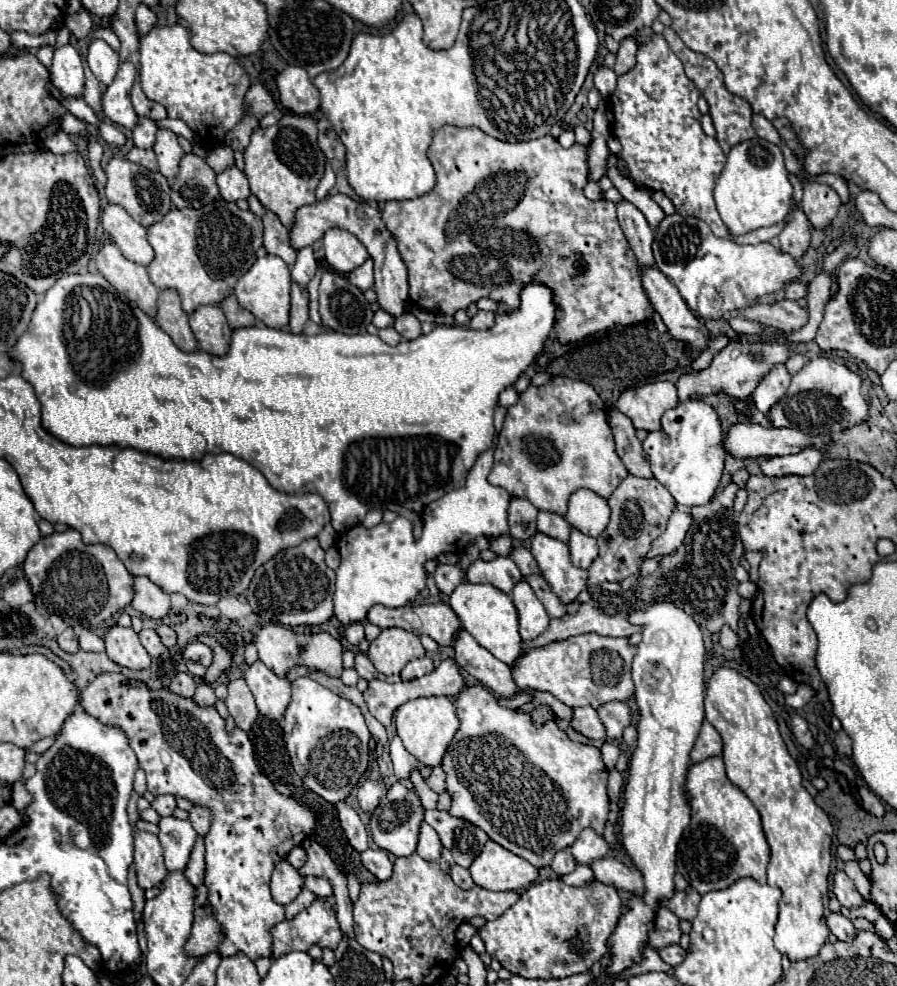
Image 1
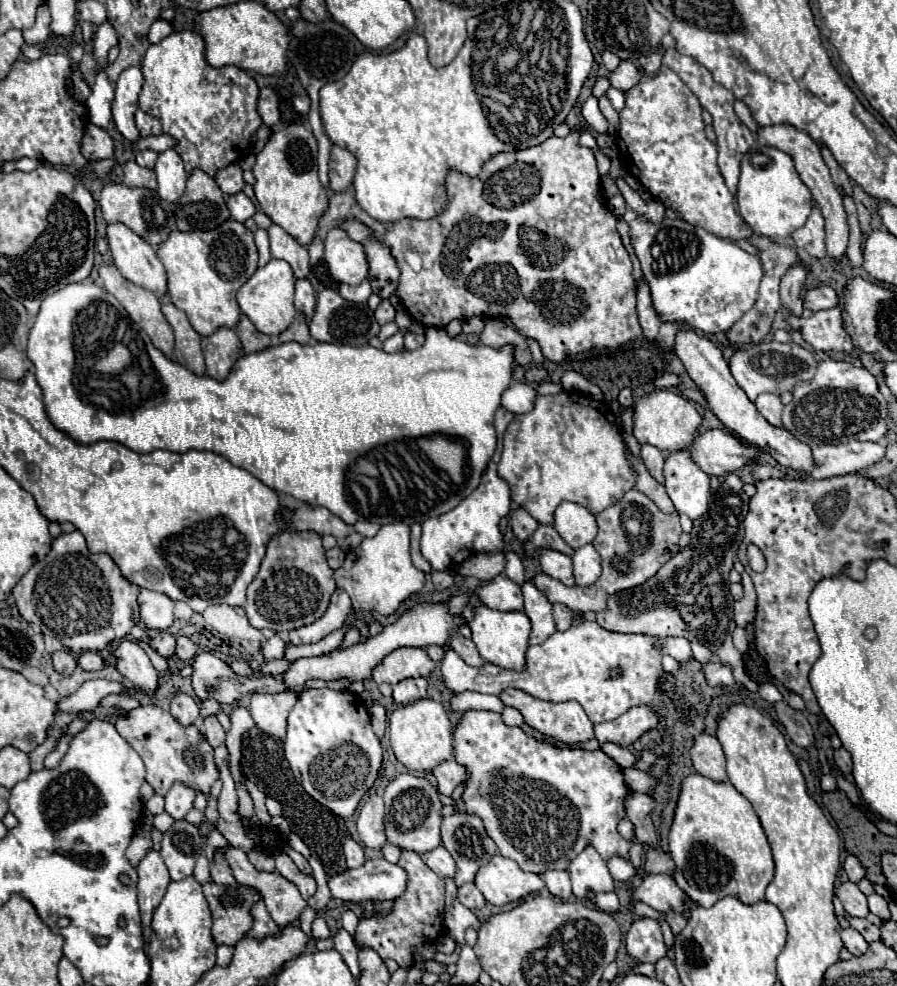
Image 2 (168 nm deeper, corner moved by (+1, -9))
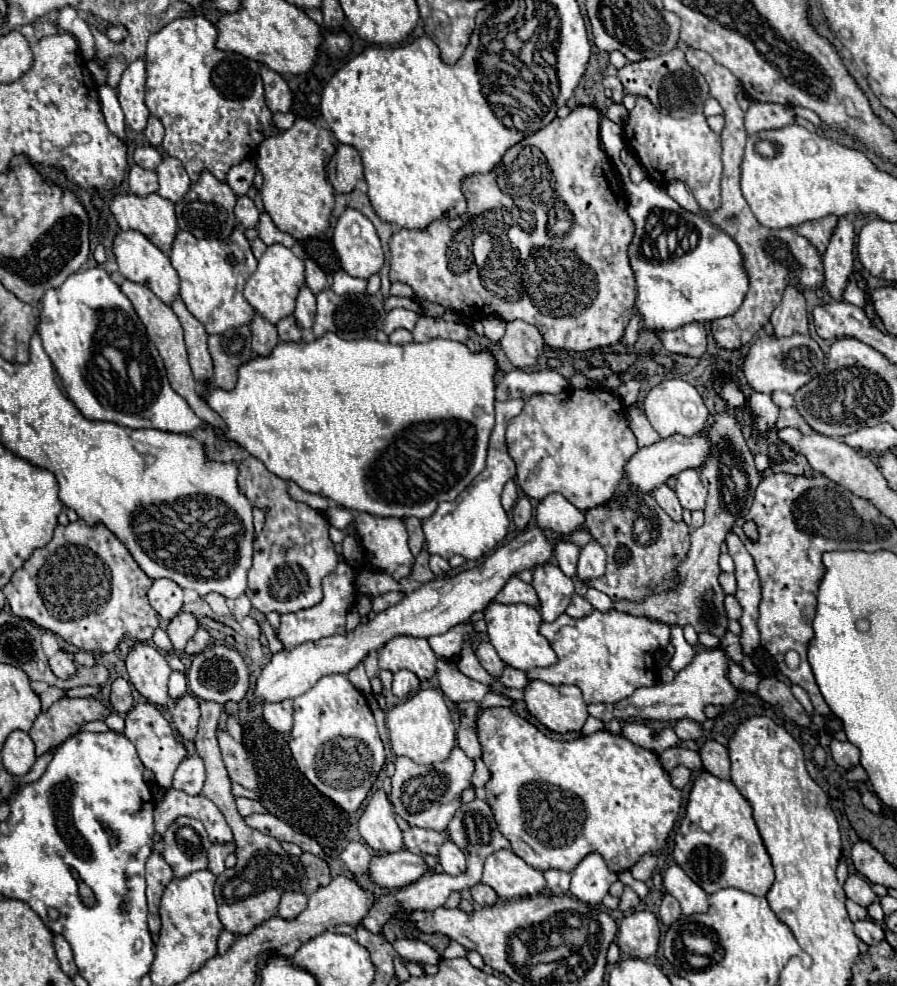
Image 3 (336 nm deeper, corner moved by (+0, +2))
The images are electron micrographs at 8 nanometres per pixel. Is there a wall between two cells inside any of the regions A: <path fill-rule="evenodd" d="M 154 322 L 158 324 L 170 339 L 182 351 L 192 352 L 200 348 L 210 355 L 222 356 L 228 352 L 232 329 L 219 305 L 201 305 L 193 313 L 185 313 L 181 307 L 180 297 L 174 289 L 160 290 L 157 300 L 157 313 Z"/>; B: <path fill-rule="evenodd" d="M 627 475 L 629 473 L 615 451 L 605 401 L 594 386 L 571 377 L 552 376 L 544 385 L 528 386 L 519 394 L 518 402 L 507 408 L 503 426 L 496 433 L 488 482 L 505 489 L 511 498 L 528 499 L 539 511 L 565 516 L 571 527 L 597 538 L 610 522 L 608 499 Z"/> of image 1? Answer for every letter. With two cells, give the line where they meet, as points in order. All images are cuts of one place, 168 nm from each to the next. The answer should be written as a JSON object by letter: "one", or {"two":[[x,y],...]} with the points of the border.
{"A":{"two":[[189,314],[189,327],[199,347]]},"B":{"two":[[607,500],[590,488],[578,488],[567,501],[565,516]]}}

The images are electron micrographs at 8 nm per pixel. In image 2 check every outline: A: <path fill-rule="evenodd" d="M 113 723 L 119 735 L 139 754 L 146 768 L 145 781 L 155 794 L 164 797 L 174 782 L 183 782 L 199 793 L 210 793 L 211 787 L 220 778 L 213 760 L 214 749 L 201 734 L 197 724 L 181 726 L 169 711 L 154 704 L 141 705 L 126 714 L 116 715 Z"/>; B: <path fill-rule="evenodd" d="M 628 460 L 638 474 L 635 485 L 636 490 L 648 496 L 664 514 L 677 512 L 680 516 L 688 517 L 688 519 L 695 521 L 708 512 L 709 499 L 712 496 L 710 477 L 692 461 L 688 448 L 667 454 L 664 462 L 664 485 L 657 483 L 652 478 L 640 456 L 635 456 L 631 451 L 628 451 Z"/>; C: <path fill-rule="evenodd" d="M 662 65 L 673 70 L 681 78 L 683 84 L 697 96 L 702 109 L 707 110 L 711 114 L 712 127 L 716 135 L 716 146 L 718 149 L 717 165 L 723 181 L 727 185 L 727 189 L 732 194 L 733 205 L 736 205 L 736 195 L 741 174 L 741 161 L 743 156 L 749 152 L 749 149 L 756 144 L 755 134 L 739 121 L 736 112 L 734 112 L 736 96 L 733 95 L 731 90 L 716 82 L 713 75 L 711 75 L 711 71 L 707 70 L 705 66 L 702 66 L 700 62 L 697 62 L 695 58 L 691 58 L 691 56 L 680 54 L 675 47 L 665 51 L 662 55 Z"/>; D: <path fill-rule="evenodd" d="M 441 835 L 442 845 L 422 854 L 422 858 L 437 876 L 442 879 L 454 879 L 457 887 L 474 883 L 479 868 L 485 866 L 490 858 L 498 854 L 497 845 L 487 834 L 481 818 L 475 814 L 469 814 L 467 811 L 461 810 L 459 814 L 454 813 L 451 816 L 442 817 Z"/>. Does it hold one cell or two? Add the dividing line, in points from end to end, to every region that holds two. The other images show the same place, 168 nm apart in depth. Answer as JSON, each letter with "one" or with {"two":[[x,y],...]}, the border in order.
{"A":"one","B":{"two":[[664,485],[664,489],[676,511]]},"C":"one","D":{"two":[[441,845],[454,860],[454,878]]}}

